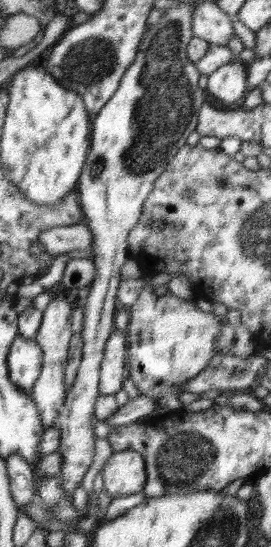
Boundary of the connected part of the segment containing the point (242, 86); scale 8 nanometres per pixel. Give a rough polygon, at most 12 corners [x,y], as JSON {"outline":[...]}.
{"outline":[[243,62],[208,76],[206,89],[233,105],[248,92]]}

